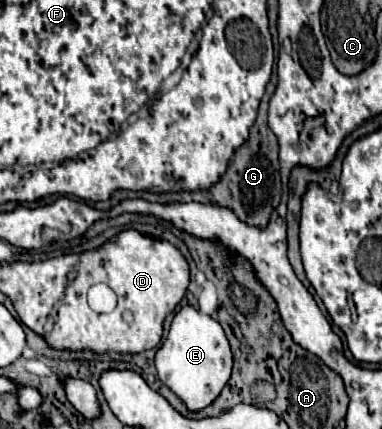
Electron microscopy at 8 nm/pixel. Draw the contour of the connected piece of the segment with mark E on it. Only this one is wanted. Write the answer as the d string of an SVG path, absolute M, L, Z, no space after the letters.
M181 306L173 316L167 338L155 352L159 380L169 386L189 410L201 410L209 406L225 388L231 376L231 366L233 356L221 324L207 314L201 314L193 306Z

